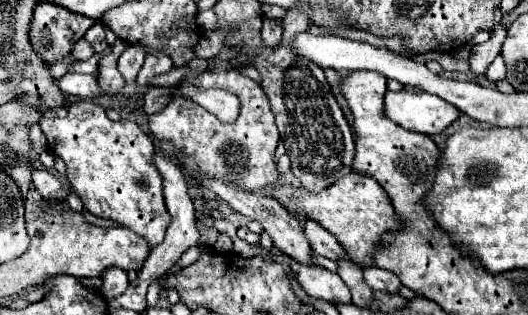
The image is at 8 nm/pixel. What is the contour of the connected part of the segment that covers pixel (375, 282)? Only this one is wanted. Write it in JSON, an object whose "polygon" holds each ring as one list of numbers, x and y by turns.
{"polygon":[[367,267,365,271,365,281,373,291,383,291,383,293,399,293,399,289,403,287,403,283,399,281,397,275,393,275,391,271,383,271,379,267]]}

